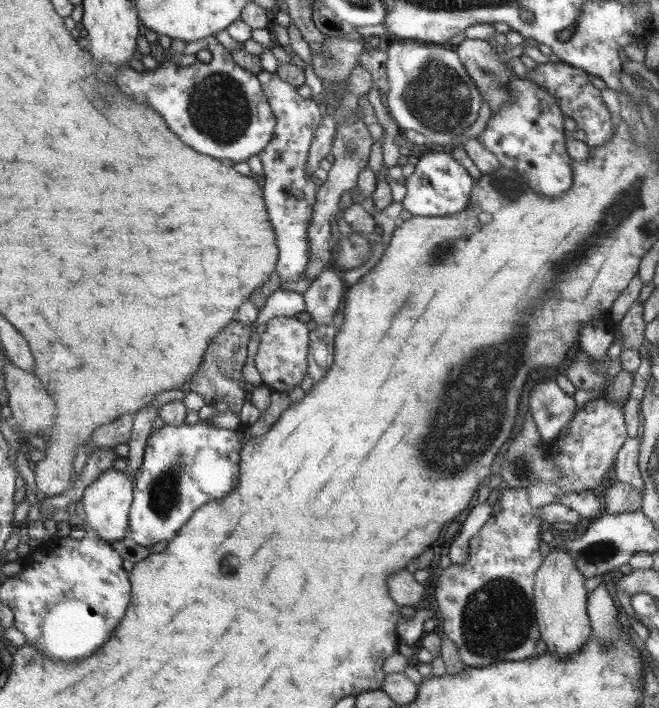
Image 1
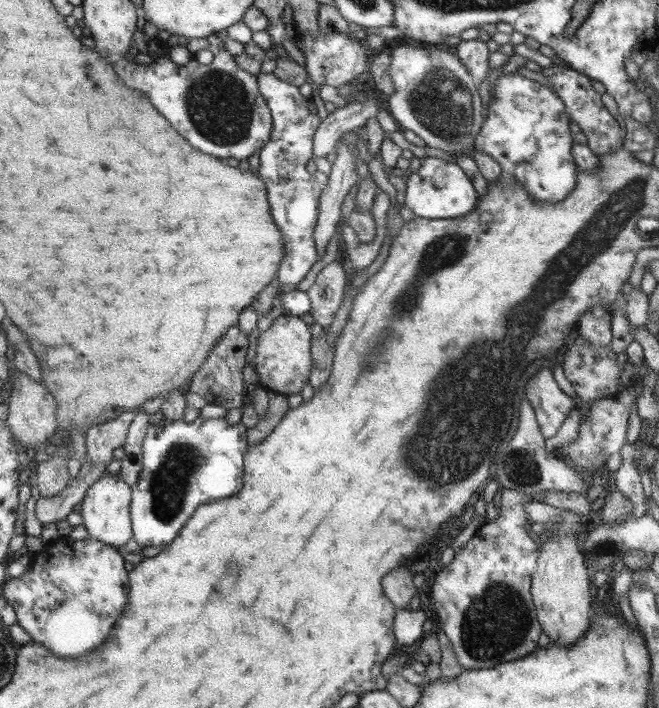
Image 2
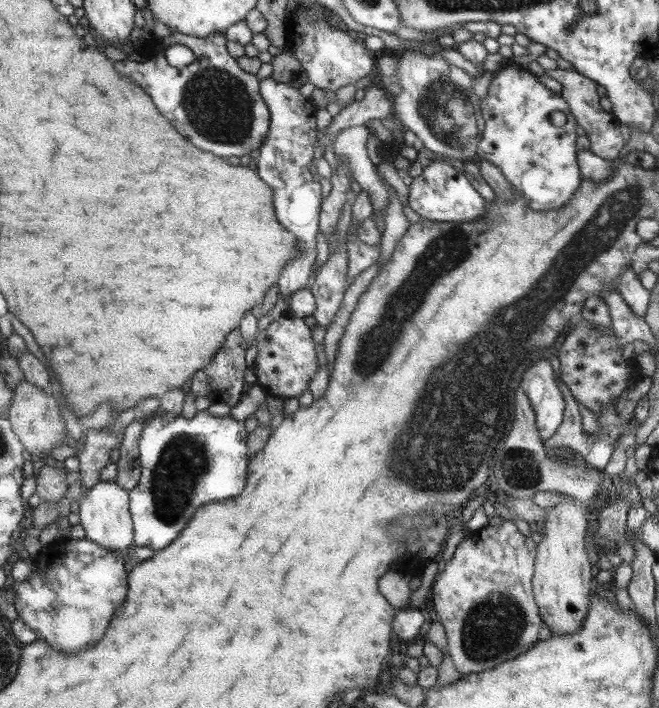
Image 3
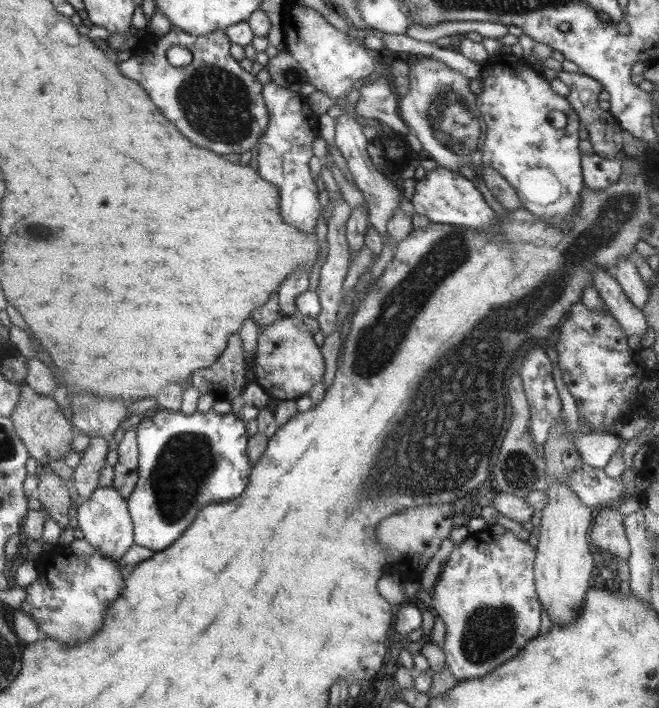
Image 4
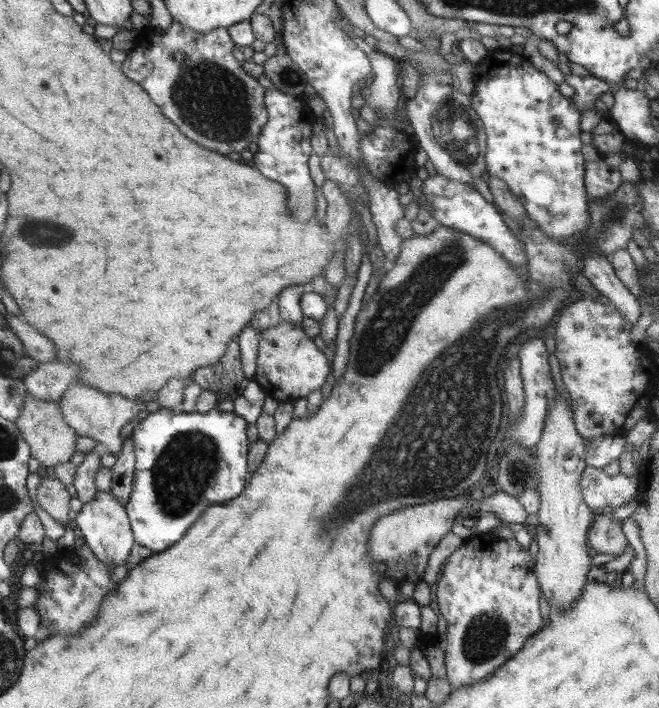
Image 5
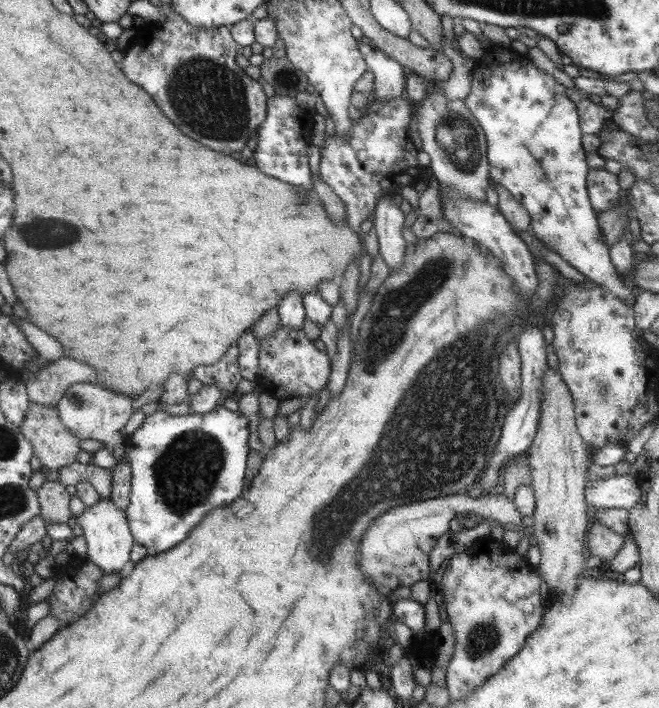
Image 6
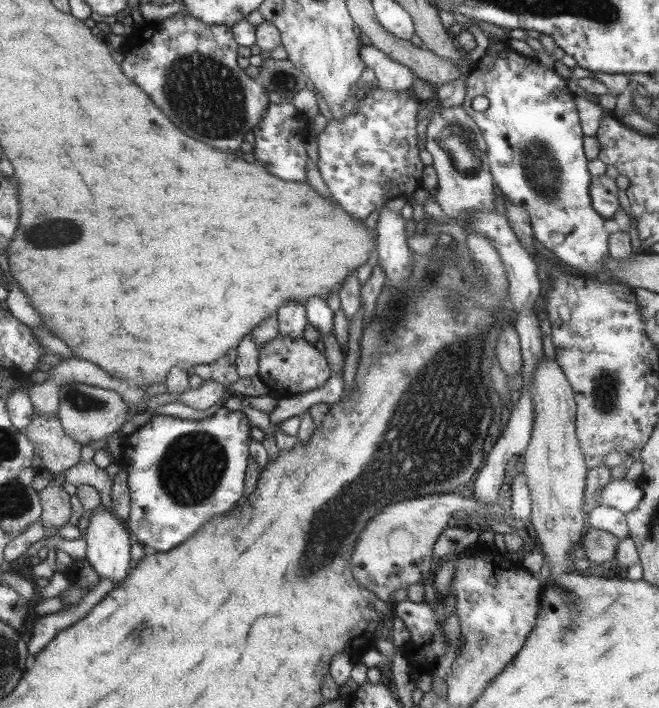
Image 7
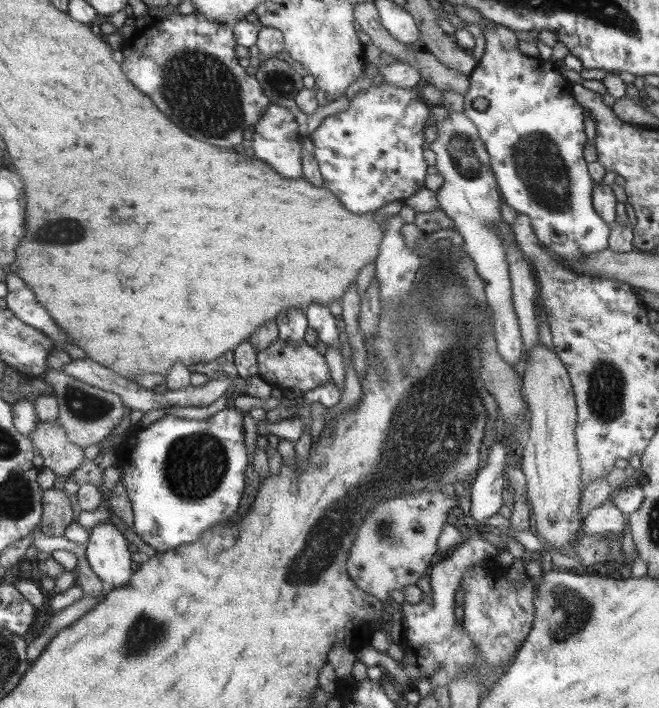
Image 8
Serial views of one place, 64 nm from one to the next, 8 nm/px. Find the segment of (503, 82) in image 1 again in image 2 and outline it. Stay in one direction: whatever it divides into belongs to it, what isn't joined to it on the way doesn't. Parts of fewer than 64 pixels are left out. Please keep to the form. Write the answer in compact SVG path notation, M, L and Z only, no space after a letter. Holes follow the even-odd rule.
M478 38L460 41L455 45L455 54L477 83L486 77L490 68L488 67L489 50L485 42Z

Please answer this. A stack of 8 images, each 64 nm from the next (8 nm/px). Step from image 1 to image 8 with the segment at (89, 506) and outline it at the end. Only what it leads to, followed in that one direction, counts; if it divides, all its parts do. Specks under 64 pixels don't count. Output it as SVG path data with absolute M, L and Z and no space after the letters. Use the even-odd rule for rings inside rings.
M105 520L89 529L85 557L95 576L110 590L125 586L132 576L127 542L109 522Z

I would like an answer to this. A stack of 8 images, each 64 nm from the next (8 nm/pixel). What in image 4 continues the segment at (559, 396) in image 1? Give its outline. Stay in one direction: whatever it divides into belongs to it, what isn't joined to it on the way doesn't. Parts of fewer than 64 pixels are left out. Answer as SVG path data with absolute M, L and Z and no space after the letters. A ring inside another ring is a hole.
M531 348L523 356L523 362L521 362L521 367L519 367L519 377L530 415L527 432L529 432L531 440L533 440L533 444L540 447L547 440L547 433L554 427L558 416L561 416L562 406L552 378L552 364L548 360L546 352L541 350L541 348Z

